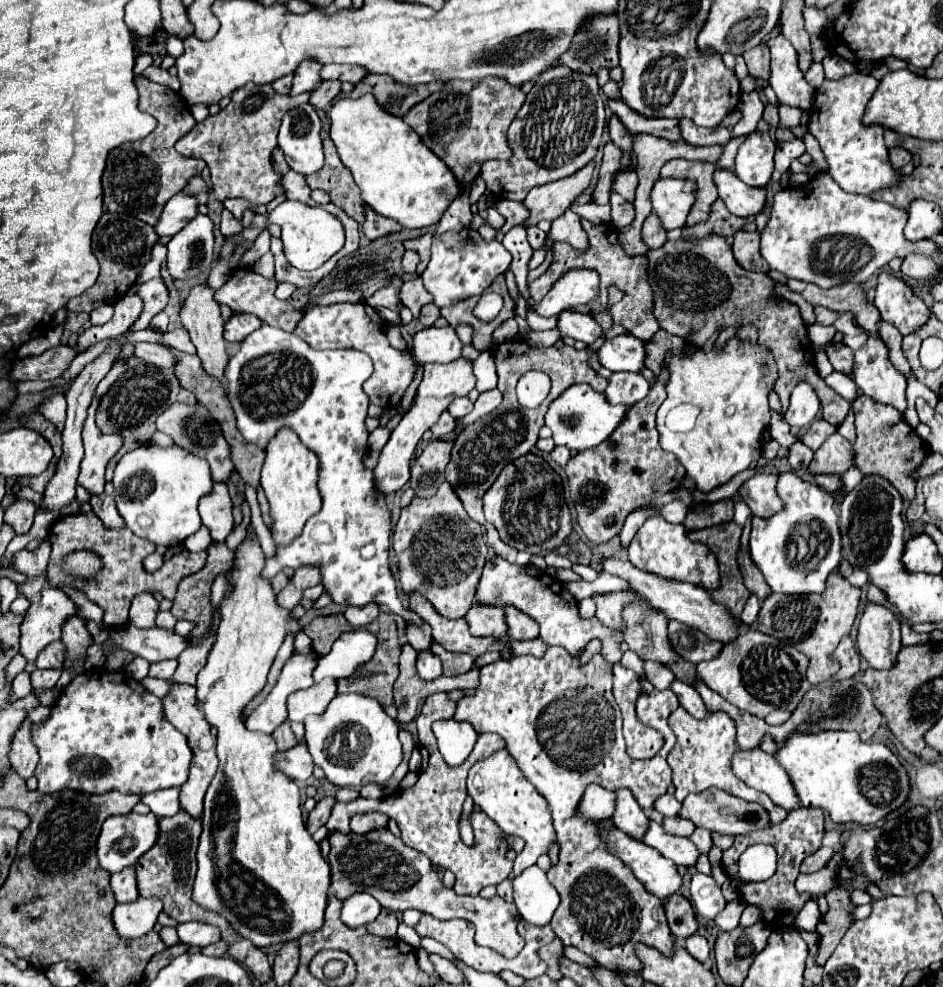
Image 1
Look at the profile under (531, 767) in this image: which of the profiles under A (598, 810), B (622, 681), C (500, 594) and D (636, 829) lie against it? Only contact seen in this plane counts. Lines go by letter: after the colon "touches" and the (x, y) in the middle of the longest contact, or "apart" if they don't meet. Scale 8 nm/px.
A: touches (581, 798)
B: touches (614, 697)
C: touches (566, 649)
D: touches (633, 795)

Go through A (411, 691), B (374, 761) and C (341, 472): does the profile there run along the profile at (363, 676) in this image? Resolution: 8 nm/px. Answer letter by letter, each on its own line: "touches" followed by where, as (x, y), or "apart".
A: touches (397, 674)
B: touches (367, 696)
C: touches (388, 612)

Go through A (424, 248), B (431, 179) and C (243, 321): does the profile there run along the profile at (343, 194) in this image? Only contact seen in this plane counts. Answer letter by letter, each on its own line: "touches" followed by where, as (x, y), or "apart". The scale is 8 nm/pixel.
A: apart
B: touches (343, 164)
C: apart

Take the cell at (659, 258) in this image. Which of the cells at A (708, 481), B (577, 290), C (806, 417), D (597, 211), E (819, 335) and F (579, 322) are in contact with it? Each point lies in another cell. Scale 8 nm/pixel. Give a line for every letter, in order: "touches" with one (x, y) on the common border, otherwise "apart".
A: touches (773, 361)
B: apart
C: touches (814, 392)
D: apart
E: touches (808, 337)
F: apart

